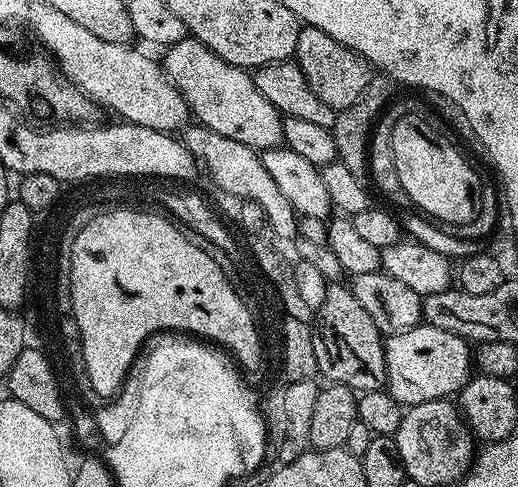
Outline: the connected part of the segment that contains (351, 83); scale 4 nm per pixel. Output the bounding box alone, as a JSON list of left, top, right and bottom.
[295,26,371,112]

